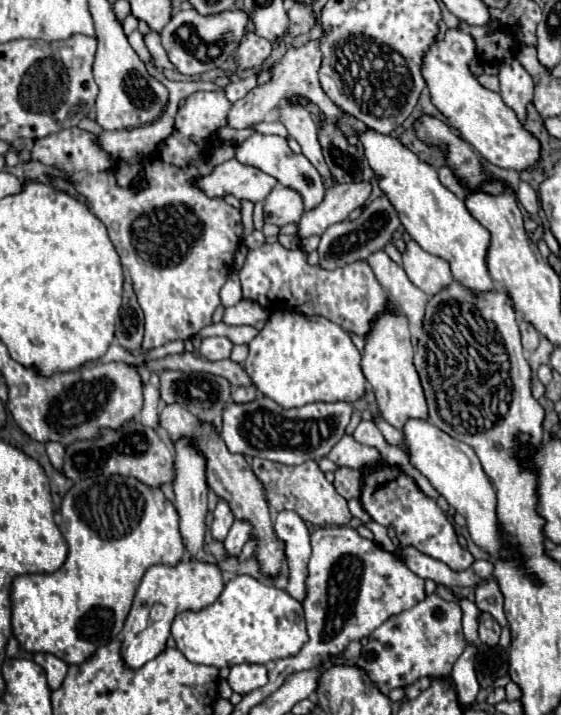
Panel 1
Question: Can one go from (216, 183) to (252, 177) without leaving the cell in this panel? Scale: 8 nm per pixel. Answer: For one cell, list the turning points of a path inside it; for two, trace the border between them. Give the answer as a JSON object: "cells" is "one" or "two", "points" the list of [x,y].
{"cells":"one","points":[[234,180]]}

